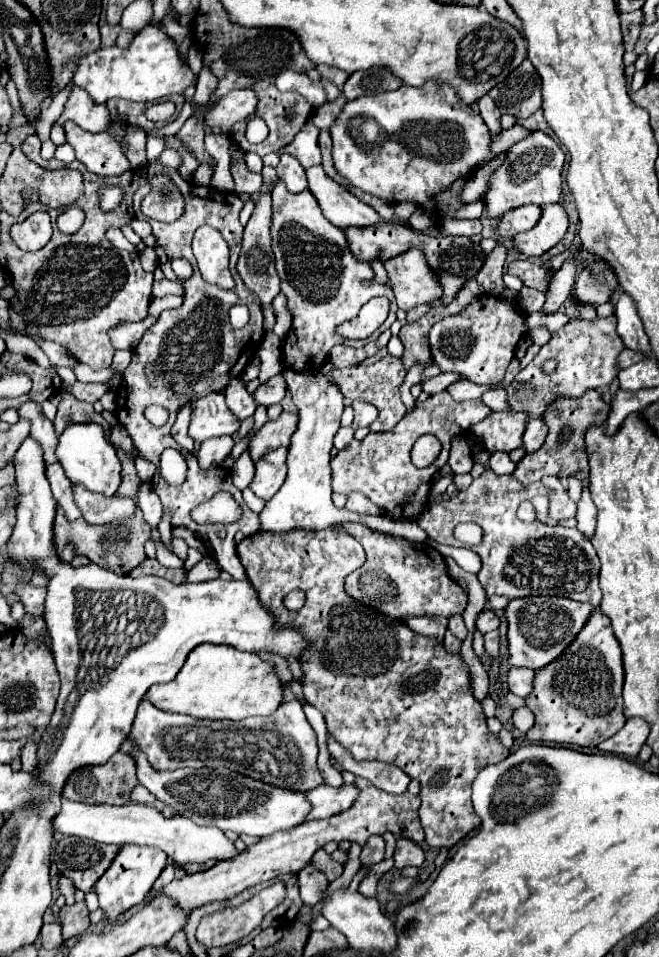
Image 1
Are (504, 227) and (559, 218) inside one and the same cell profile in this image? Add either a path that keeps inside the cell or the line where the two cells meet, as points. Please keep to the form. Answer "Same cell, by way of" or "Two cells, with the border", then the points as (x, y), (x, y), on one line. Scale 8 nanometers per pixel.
Two cells, with the border (512, 240), (512, 237), (515, 237), (517, 234), (528, 232), (536, 226), (536, 223), (538, 223), (542, 216), (542, 207)

